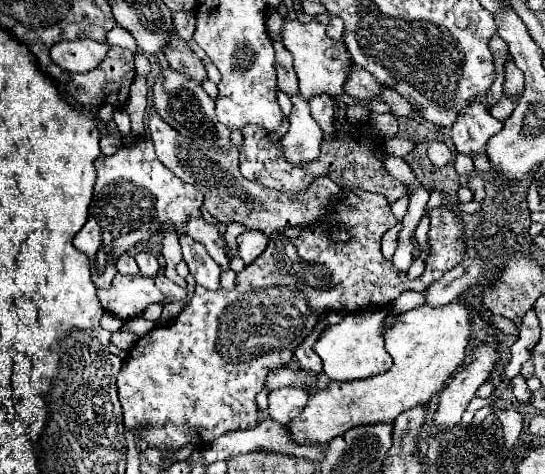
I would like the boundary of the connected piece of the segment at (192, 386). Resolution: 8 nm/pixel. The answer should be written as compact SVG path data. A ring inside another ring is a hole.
M346 191L346 199L340 209L340 221L352 229L352 241L348 241L348 245L332 245L332 241L324 241L324 237L320 237L320 229L276 231L270 235L266 251L236 275L236 287L232 291L210 291L196 285L192 301L170 325L154 327L136 341L118 373L118 399L124 409L126 429L140 433L150 445L156 445L170 455L186 443L204 449L204 445L210 445L216 437L232 429L256 427L256 395L264 389L266 375L272 369L290 363L294 349L314 329L322 313L354 313L360 309L382 307L410 289L426 291L464 257L466 245L462 241L464 227L460 217L446 207L436 207L430 213L430 257L426 261L426 271L418 279L410 281L406 273L396 273L392 261L386 261L380 251L382 235L396 225L396 217L392 215L388 201L376 193ZM142 421L148 423L148 429L140 427Z

